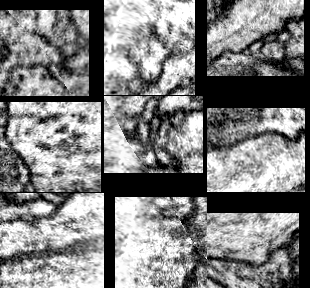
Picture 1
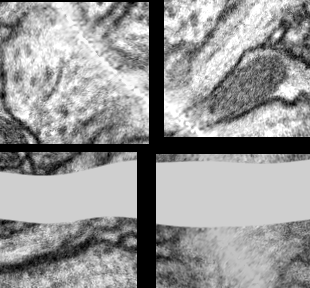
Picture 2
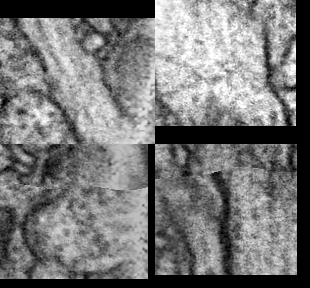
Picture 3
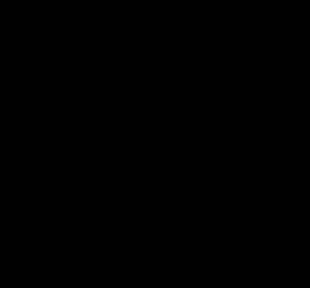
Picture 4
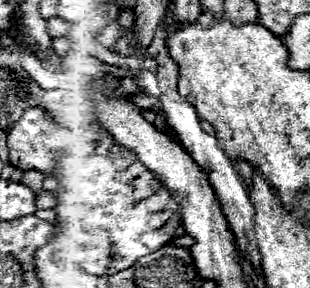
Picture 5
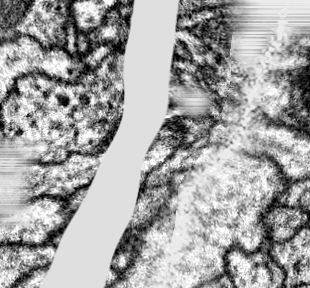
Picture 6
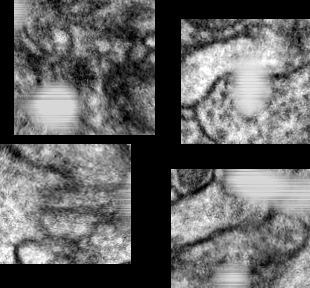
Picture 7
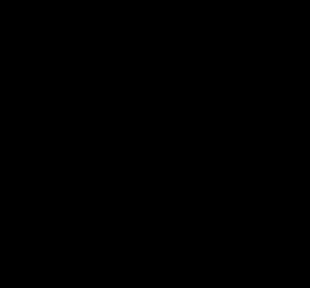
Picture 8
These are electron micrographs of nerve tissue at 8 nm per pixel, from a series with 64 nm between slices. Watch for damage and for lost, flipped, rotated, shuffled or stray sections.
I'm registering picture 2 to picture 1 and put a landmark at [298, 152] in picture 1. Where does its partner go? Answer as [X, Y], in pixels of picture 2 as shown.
[294, 114]

